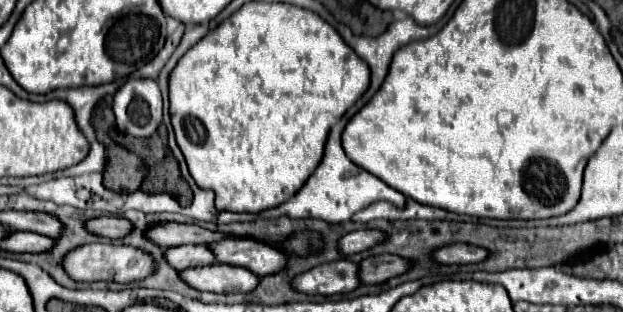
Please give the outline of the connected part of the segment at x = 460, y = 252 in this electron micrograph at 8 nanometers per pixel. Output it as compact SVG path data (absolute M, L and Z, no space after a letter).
M464 243L448 245L448 247L442 247L434 253L434 259L440 261L440 263L446 263L446 265L452 265L452 263L480 263L486 257L488 257L488 253L486 253L484 247L464 245Z

